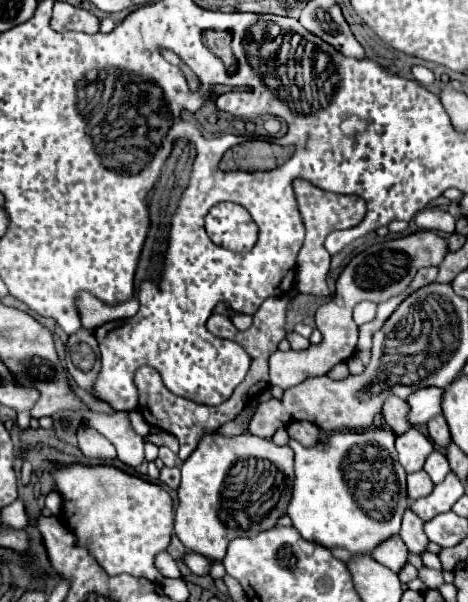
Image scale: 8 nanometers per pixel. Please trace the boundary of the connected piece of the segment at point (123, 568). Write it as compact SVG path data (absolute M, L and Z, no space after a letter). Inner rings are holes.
M50 462L46 472L54 480L54 486L62 496L60 522L64 524L66 530L70 530L76 536L76 542L96 558L96 562L104 568L108 576L130 574L136 578L146 578L156 584L162 582L162 574L158 572L158 568L154 568L154 556L170 546L174 526L174 500L162 484L150 482L136 474L128 474L112 464L90 466Z

